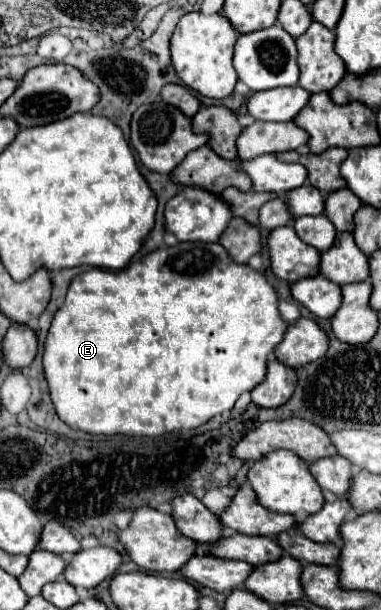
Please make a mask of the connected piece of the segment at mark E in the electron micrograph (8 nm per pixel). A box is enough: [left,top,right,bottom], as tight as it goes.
[43,243,287,435]

